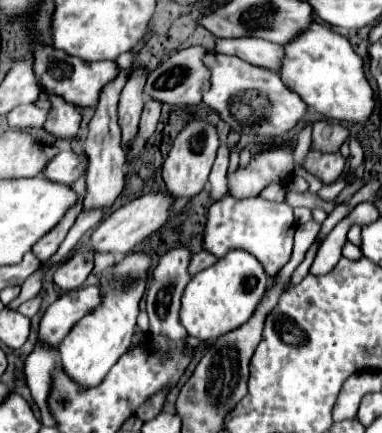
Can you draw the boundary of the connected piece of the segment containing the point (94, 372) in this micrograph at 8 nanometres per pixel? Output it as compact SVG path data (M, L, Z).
M133 252L119 260L115 266L107 268L99 278L99 286L103 288L101 306L87 314L85 318L81 318L73 326L69 336L59 344L61 366L81 390L95 388L97 384L101 384L111 366L127 352L139 314L139 300L145 294L149 264L151 258L147 254Z

